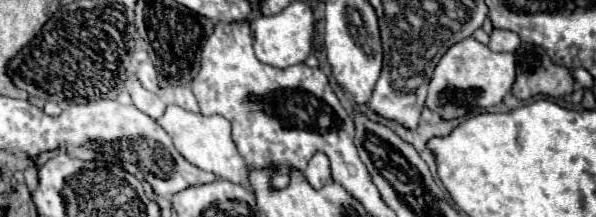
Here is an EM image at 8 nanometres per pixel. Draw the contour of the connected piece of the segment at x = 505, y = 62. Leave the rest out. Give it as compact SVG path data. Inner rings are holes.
M468 37L452 45L436 65L428 85L426 107L446 121L464 117L468 113L474 113L476 107L486 109L496 103L502 103L504 95L510 93L514 77L516 61L512 53L494 53L484 43L476 41L474 37Z

